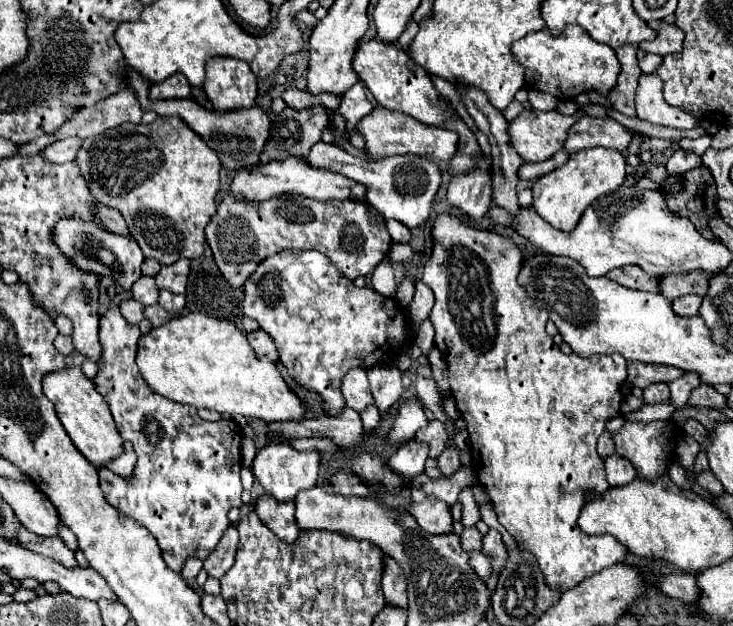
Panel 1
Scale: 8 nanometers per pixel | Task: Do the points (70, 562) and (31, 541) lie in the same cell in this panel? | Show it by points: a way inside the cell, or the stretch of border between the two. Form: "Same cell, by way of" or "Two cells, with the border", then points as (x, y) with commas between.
Same cell, by way of (49, 552)

